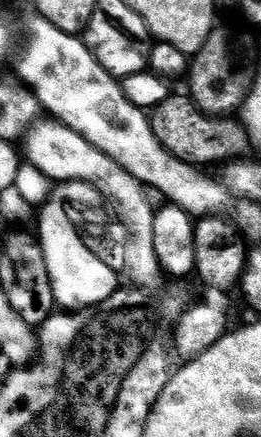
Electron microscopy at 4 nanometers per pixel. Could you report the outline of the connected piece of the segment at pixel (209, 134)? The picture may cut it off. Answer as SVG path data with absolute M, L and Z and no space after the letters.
M187 93L184 95L164 94L155 104L149 118L157 141L168 153L189 164L202 165L201 163L211 163L214 159L227 158L233 145L239 141L239 133L241 137L241 127L238 122L230 123L227 120L230 118L216 117L208 113Z

